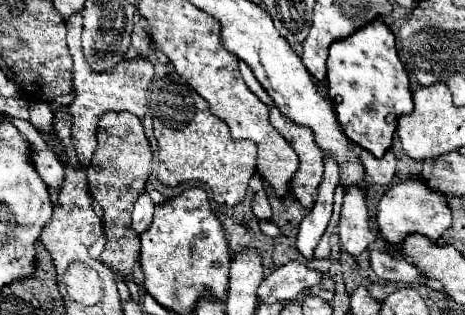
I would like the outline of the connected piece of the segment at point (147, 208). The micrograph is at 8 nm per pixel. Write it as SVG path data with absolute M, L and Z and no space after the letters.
M143 192L139 196L139 200L135 202L135 208L133 208L133 218L131 218L131 230L135 234L143 234L149 226L151 226L151 218L153 218L153 202L149 198L147 192Z

